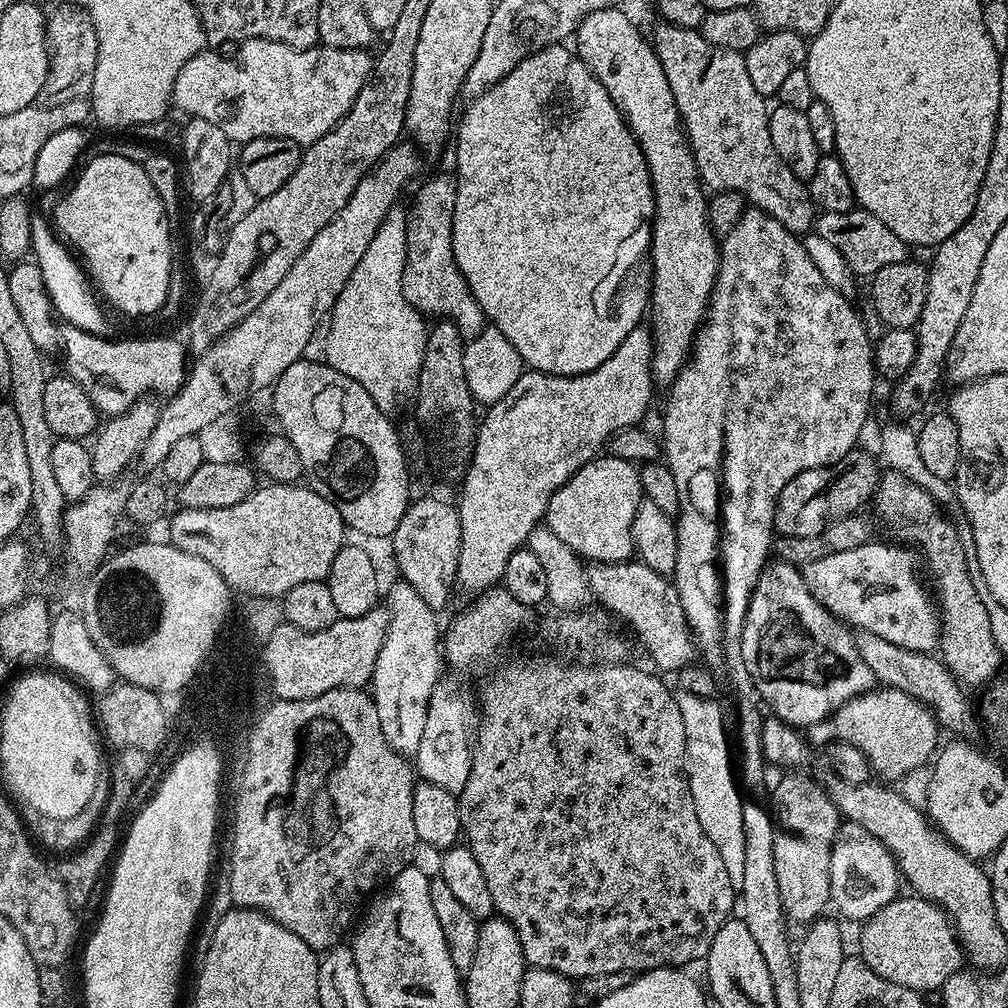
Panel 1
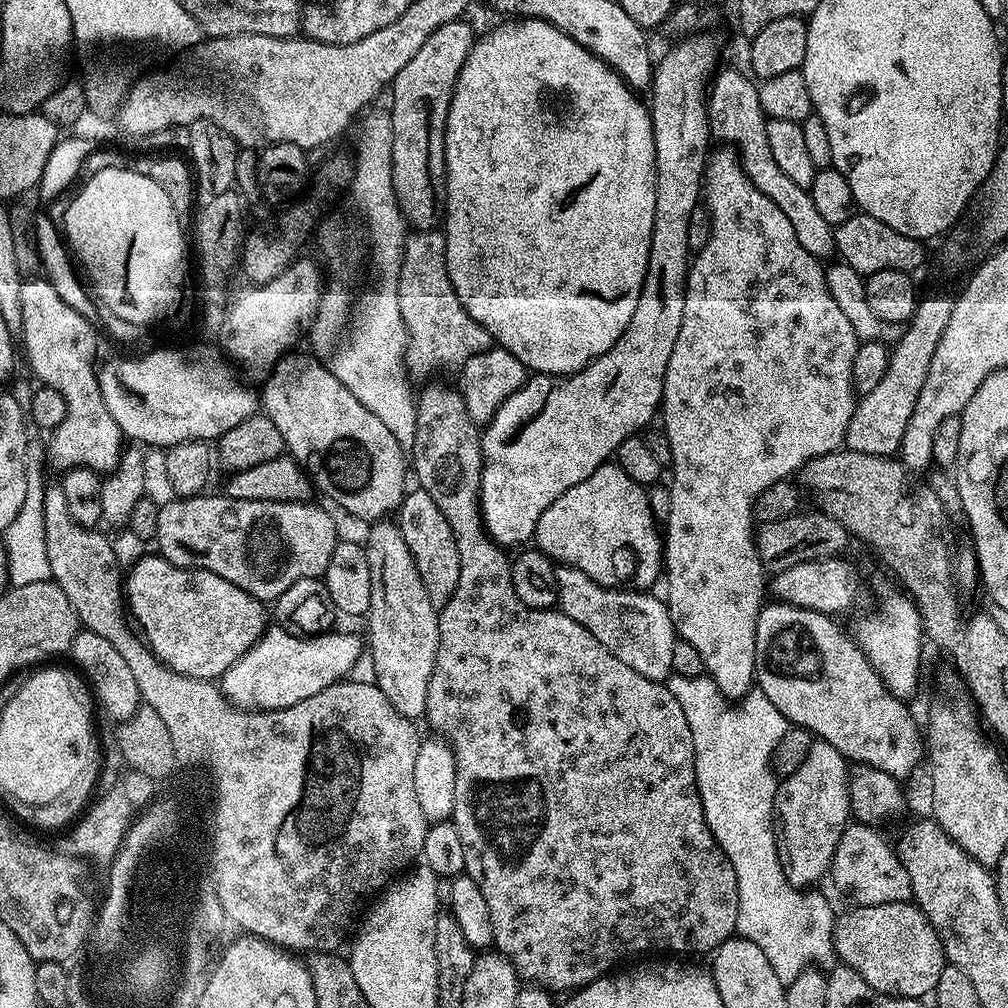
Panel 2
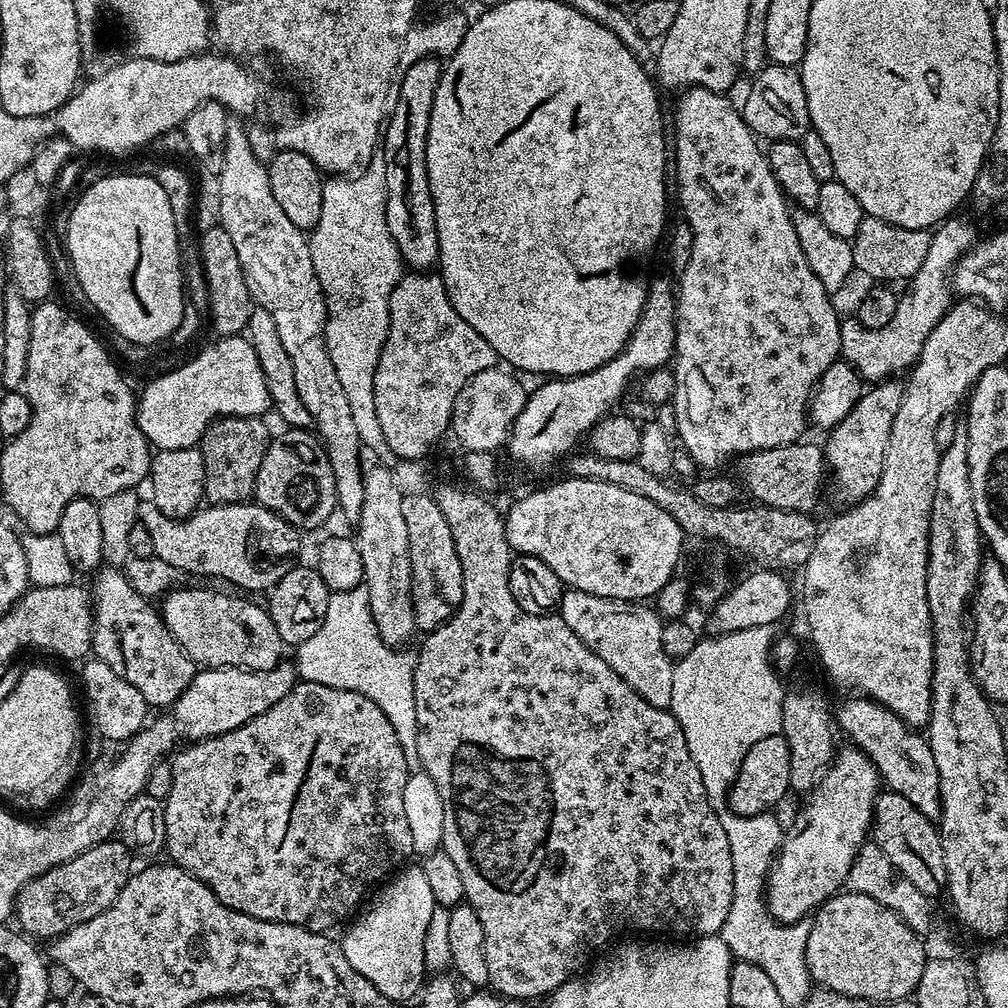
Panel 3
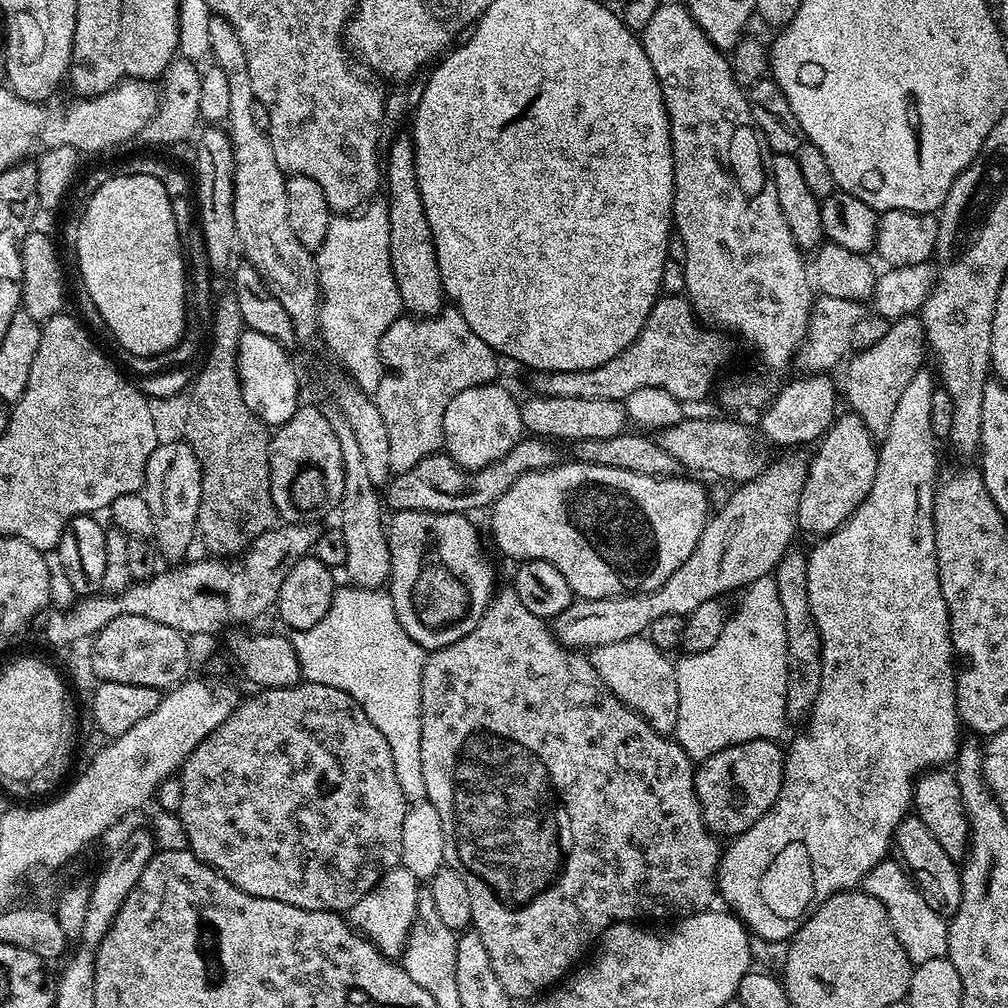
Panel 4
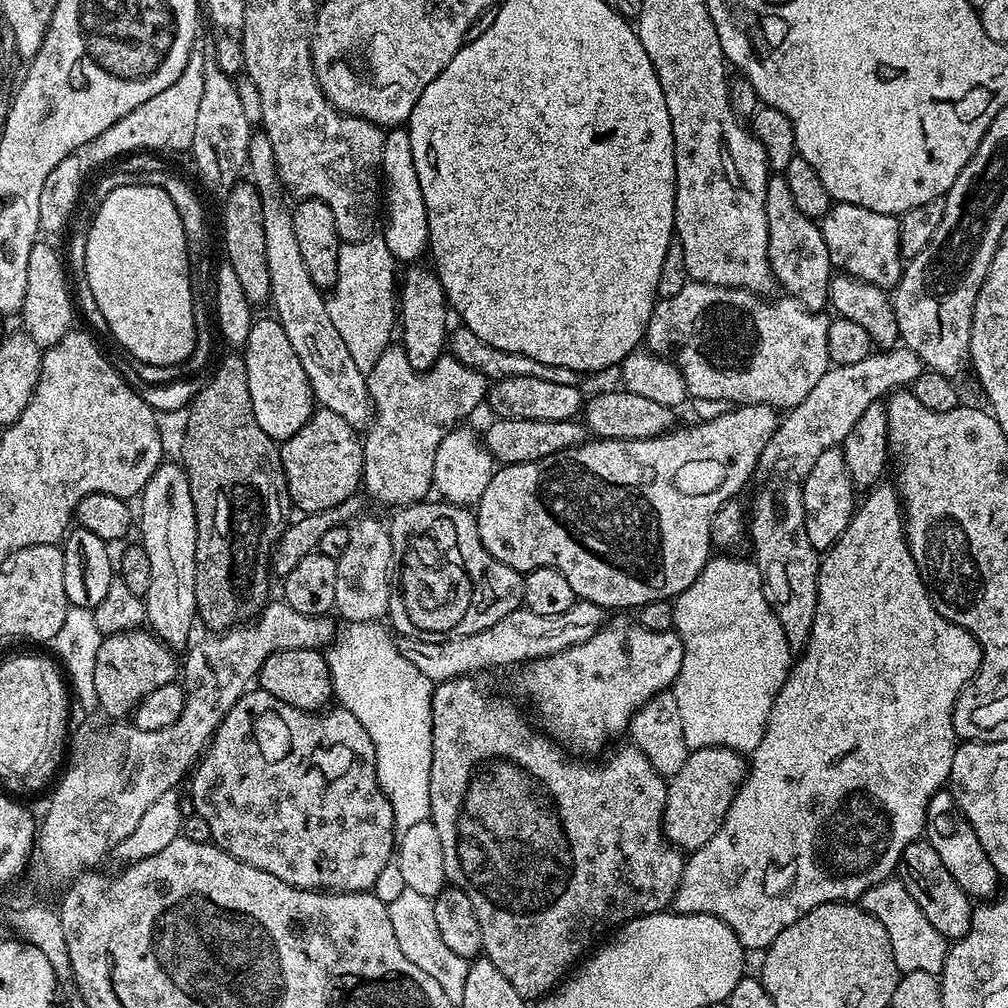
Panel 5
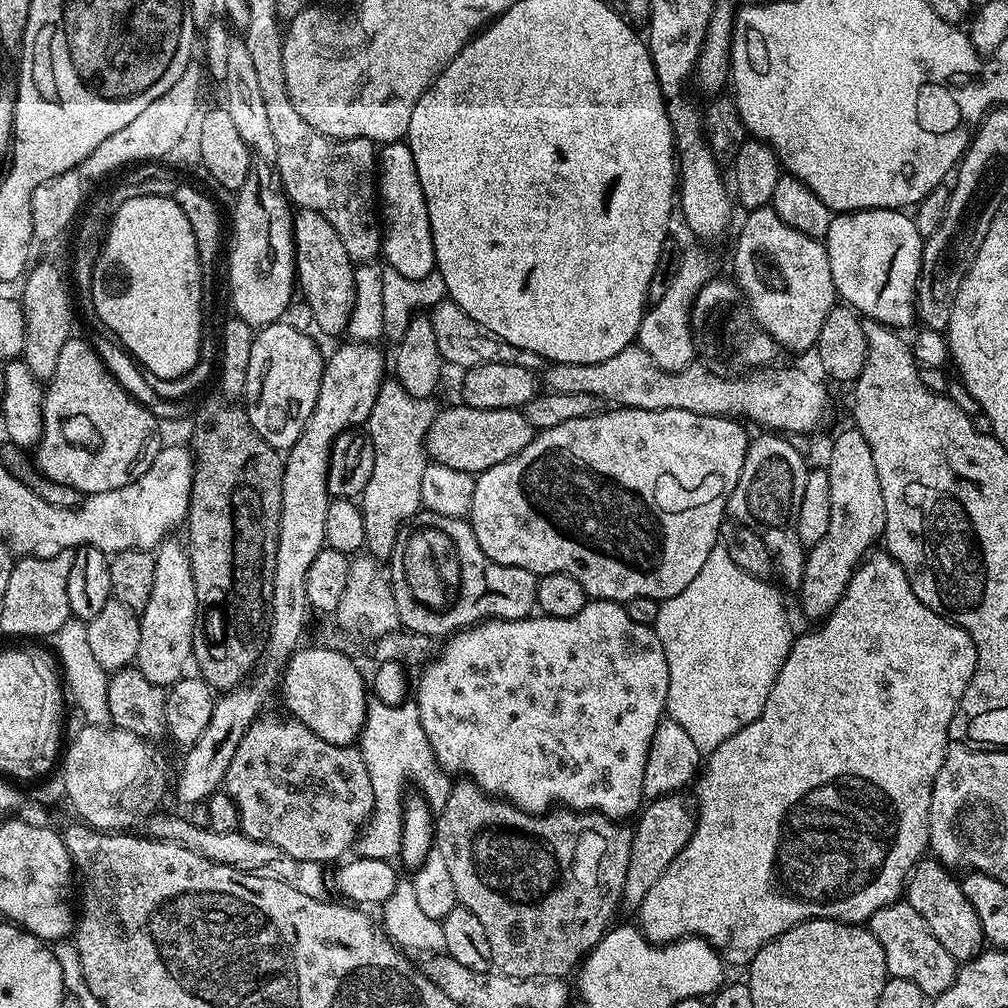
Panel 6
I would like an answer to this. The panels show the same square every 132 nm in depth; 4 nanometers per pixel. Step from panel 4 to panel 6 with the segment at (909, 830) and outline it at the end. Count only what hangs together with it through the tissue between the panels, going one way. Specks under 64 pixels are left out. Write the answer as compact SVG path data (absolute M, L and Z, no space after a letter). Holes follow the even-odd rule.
M921 858L916 865L908 871L906 881L906 902L926 918L926 926L930 926L930 934L942 942L946 949L957 962L972 960L975 956L985 951L986 941L982 922L978 922L978 914L974 906L962 894L960 880L949 869L945 868L935 858Z

